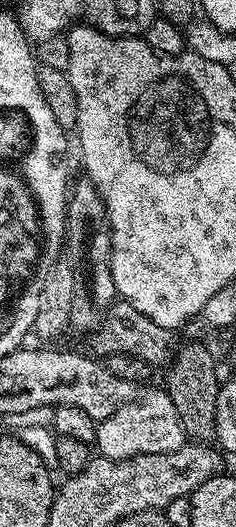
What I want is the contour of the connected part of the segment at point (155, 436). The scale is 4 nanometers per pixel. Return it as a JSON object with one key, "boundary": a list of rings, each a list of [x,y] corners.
{"boundary":[[[159,389],[144,390],[131,403],[121,405],[108,419],[98,420],[93,443],[104,459],[132,459],[149,453],[169,453],[181,449],[186,442],[187,434],[181,425],[181,417],[177,417],[177,408],[166,390]]]}

